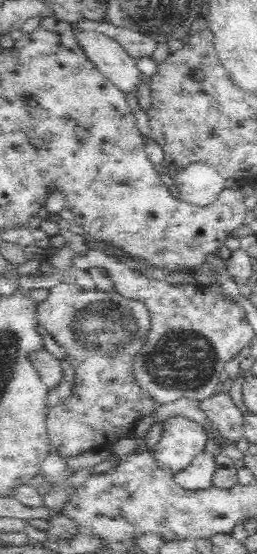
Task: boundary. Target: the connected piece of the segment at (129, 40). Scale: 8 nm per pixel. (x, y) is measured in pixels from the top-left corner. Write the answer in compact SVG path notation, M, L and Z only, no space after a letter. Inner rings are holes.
M82 21L75 26L80 32L98 31L108 35L110 38L119 41L119 44L135 58L150 58L156 50L157 43L150 37L124 27L115 27L109 22Z

